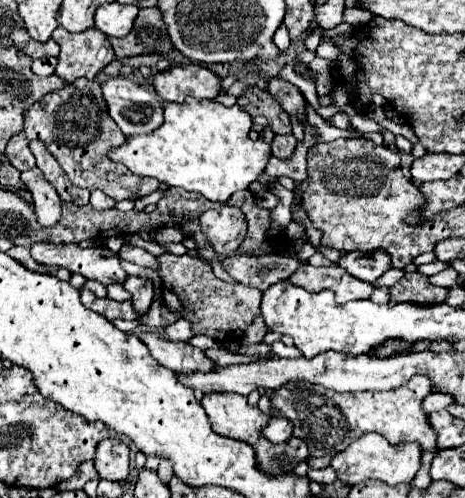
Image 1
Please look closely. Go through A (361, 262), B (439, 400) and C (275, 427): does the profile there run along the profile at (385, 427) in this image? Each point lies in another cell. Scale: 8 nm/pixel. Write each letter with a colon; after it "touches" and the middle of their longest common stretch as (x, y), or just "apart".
A: apart
B: touches (422, 401)
C: touches (287, 421)

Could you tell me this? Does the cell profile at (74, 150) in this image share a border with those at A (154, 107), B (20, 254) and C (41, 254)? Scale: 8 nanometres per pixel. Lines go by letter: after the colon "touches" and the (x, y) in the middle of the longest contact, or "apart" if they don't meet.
A: touches (107, 110)
B: apart
C: apart

